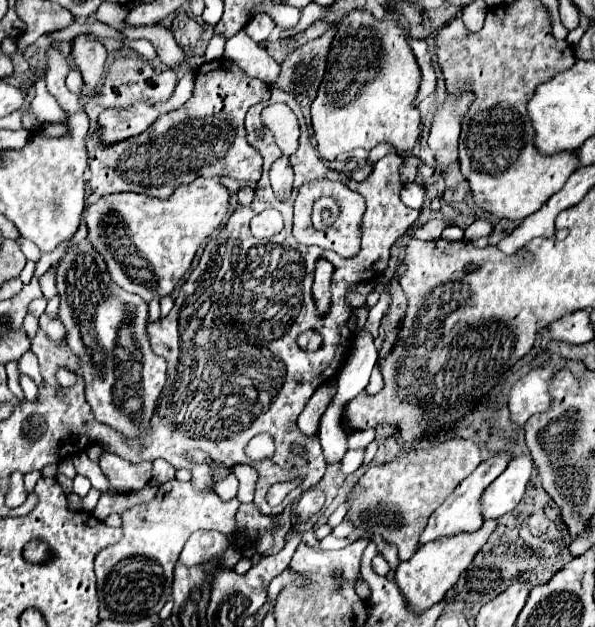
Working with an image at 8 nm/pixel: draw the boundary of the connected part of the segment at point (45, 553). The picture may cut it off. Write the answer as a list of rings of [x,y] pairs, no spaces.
[[[31,541],[25,547],[25,559],[29,559],[31,563],[41,563],[49,557],[49,547],[43,541]]]

